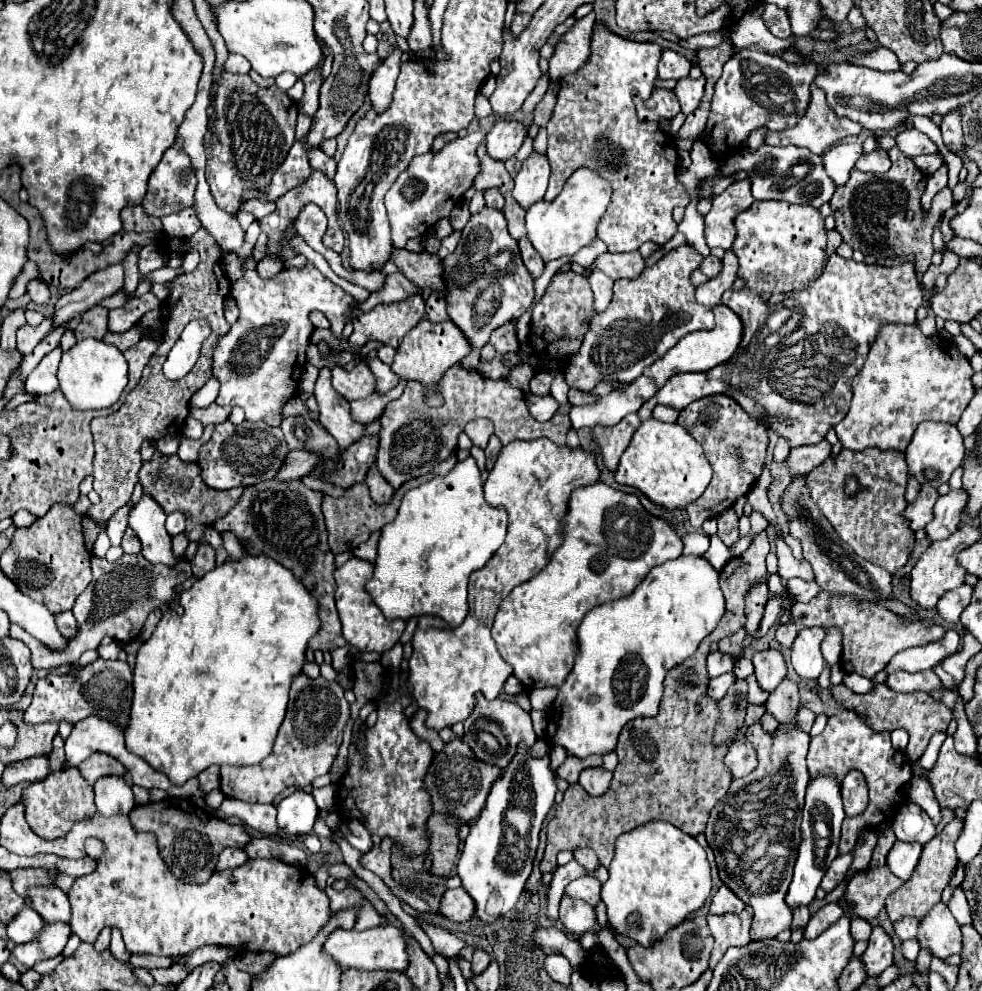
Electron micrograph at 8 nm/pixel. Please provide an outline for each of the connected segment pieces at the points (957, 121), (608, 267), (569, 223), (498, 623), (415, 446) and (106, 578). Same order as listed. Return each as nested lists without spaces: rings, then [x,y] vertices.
[[[963,106],[955,108],[953,112],[945,114],[943,124],[941,124],[941,134],[943,134],[943,142],[945,146],[955,154],[959,154],[961,144],[963,144],[963,132],[961,132],[961,116],[963,116]]]
[[[605,252],[595,260],[593,266],[601,268],[611,280],[635,278],[641,276],[641,272],[647,268],[645,258],[639,252],[625,252],[625,254]]]
[[[577,168],[555,200],[539,200],[533,204],[533,208],[527,210],[527,238],[541,254],[541,258],[549,262],[555,258],[573,256],[583,246],[589,246],[597,238],[597,224],[609,206],[611,194],[609,180],[597,176],[597,172],[591,168]]]
[[[603,482],[577,488],[569,498],[569,512],[565,518],[565,540],[561,548],[551,556],[551,562],[531,580],[515,586],[511,594],[501,602],[493,624],[493,638],[501,656],[513,666],[513,674],[523,682],[525,690],[543,686],[561,686],[565,676],[573,670],[577,656],[577,628],[585,614],[605,602],[629,596],[649,570],[665,560],[681,556],[683,542],[671,524],[663,518],[649,514],[635,494],[615,490]]]
[[[455,364],[445,372],[437,384],[443,404],[439,408],[429,408],[425,404],[425,388],[417,382],[407,382],[401,398],[387,404],[381,418],[381,444],[377,452],[377,468],[381,476],[397,490],[403,482],[423,476],[433,470],[435,464],[445,460],[451,450],[457,448],[457,436],[463,432],[465,424],[475,418],[489,418],[495,424],[495,434],[505,444],[513,440],[535,440],[549,438],[557,446],[565,444],[565,434],[571,428],[569,418],[555,414],[545,424],[537,422],[527,406],[521,390],[513,388],[507,380],[491,380],[481,376],[477,370],[465,370],[461,364]]]
[[[123,554],[113,564],[109,564],[105,558],[93,556],[91,568],[93,568],[93,580],[87,586],[87,590],[83,594],[79,594],[77,604],[73,606],[73,616],[77,620],[77,636],[73,636],[73,640],[67,642],[69,648],[65,648],[65,652],[49,652],[49,648],[45,648],[45,644],[37,642],[37,640],[33,640],[33,636],[29,636],[29,632],[25,632],[23,628],[17,628],[17,624],[11,624],[11,634],[15,638],[23,640],[25,644],[29,644],[31,664],[35,668],[55,668],[65,662],[77,662],[85,650],[97,648],[105,636],[119,640],[119,642],[135,640],[139,636],[147,616],[161,606],[155,596],[155,576],[159,576],[159,574],[177,576],[179,574],[177,568],[191,568],[191,564],[185,558],[179,558],[173,568],[169,568],[165,564],[153,566],[141,554]]]

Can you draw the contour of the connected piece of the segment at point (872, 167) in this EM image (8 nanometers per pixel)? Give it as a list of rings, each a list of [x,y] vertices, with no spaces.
[[[873,150],[869,154],[861,154],[861,158],[855,164],[857,170],[861,172],[873,172],[873,174],[883,174],[891,168],[891,160],[885,150]]]

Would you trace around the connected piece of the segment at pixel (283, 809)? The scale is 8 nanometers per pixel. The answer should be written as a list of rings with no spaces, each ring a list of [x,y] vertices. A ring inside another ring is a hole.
[[[297,790],[291,796],[283,798],[277,804],[277,822],[279,828],[287,834],[309,834],[319,816],[319,808],[315,804],[313,794]]]

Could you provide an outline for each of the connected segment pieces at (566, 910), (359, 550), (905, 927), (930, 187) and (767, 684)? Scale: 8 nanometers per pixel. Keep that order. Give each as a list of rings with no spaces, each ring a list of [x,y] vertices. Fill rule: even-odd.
[[[563,896],[561,908],[559,908],[559,918],[561,918],[567,934],[581,936],[583,932],[591,930],[593,922],[595,922],[595,912],[593,912],[593,906],[589,906],[587,902]]]
[[[374,532],[373,534],[371,534],[370,538],[366,542],[360,544],[353,551],[353,555],[355,557],[374,563],[377,557],[377,546],[379,536],[380,532]]]
[[[903,918],[895,922],[895,934],[901,940],[909,940],[917,936],[917,918]]]
[[[943,164],[935,174],[929,176],[929,180],[927,180],[927,188],[925,188],[925,194],[923,194],[923,198],[921,198],[921,204],[923,204],[925,210],[929,208],[933,196],[935,196],[941,188],[947,186],[947,182],[949,182],[949,176],[947,176],[947,174],[949,174],[949,166]]]
[[[769,648],[757,652],[753,656],[753,666],[755,666],[755,676],[759,686],[767,692],[777,688],[777,684],[781,684],[781,680],[787,678],[787,664],[779,650]]]

